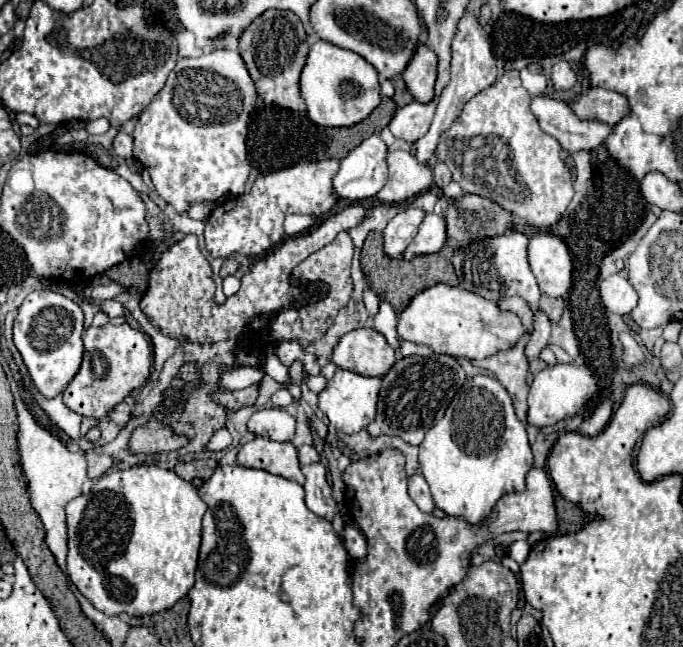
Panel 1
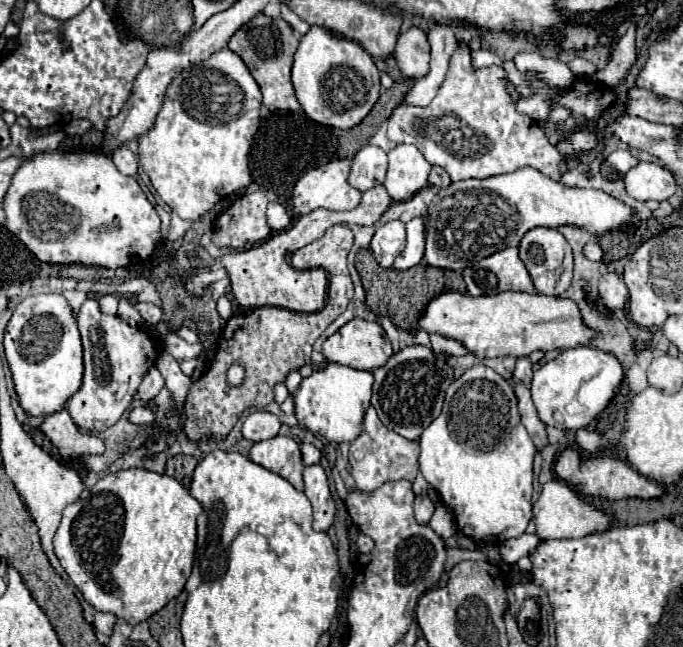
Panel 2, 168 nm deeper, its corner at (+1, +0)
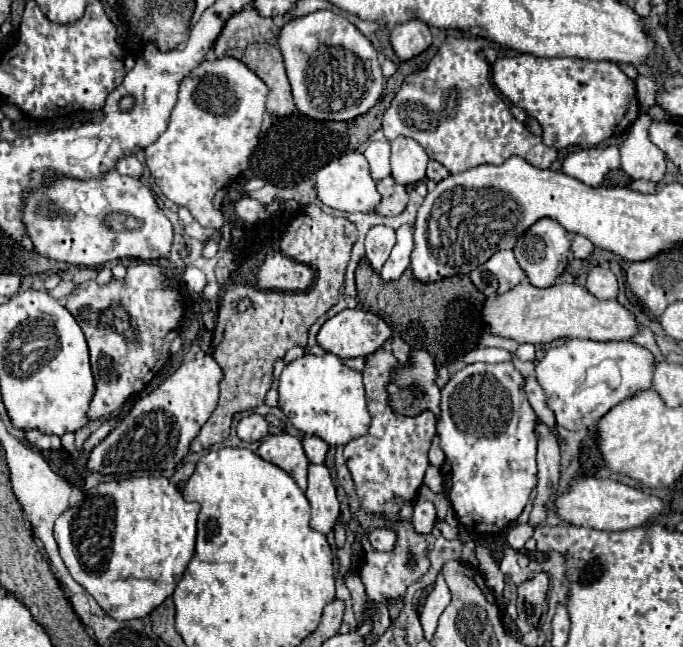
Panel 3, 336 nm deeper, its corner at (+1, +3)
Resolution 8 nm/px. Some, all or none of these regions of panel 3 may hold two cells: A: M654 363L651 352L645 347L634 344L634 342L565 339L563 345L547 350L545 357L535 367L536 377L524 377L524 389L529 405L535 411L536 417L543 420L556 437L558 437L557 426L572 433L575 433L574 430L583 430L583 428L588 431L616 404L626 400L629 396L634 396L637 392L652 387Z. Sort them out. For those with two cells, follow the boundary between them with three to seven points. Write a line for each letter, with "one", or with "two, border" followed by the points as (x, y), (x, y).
A: two, border (536, 377), (543, 392), (546, 405), (553, 414), (556, 426)

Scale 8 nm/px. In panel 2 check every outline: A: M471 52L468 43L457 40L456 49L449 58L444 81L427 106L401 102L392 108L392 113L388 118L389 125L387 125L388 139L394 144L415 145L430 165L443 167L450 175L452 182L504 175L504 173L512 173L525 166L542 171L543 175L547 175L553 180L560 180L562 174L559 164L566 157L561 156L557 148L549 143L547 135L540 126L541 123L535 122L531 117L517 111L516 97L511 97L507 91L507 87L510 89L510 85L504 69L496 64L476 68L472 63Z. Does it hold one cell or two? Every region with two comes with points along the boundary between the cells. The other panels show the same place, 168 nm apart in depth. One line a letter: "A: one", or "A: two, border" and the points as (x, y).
A: one

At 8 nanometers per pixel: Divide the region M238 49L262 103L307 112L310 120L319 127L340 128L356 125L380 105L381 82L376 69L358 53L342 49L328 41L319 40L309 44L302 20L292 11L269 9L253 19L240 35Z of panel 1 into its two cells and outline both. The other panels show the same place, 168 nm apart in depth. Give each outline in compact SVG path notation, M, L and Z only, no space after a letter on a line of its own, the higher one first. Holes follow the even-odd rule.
M269 9L248 24L240 35L238 49L262 103L307 112L300 91L300 77L310 46L302 20L292 11Z
M328 41L311 44L308 60L300 77L300 91L307 105L307 116L319 127L340 128L356 125L370 116L381 102L381 82L376 69L358 53L342 49Z

